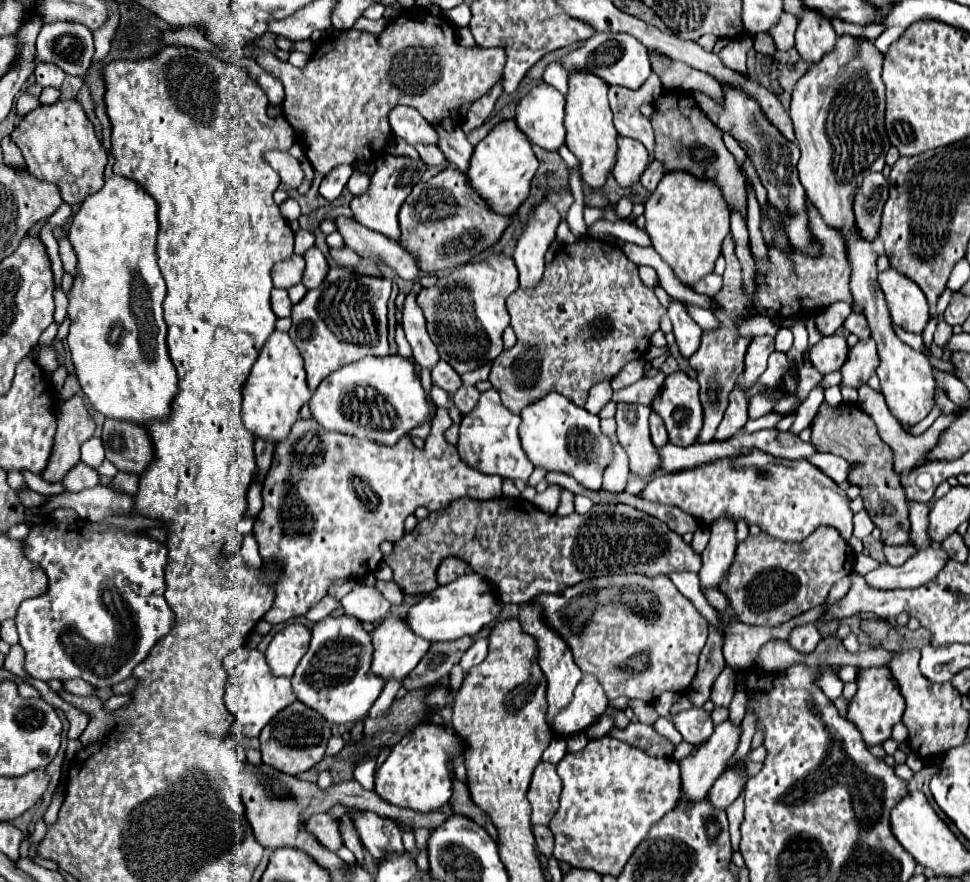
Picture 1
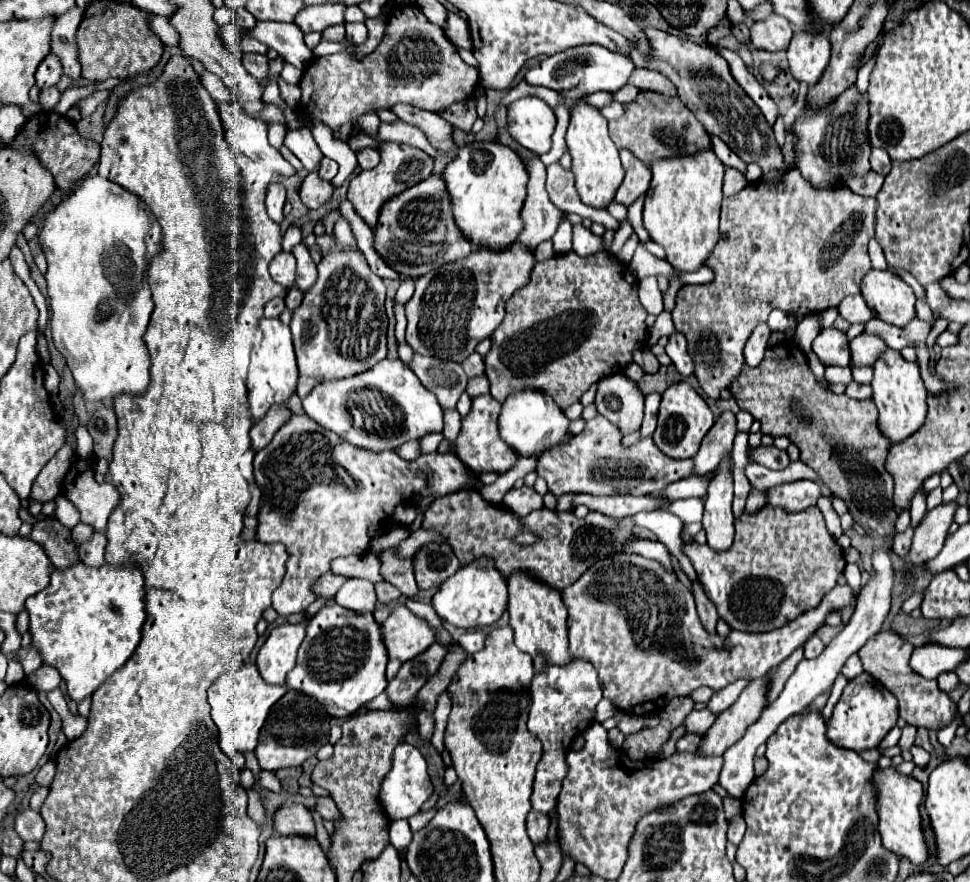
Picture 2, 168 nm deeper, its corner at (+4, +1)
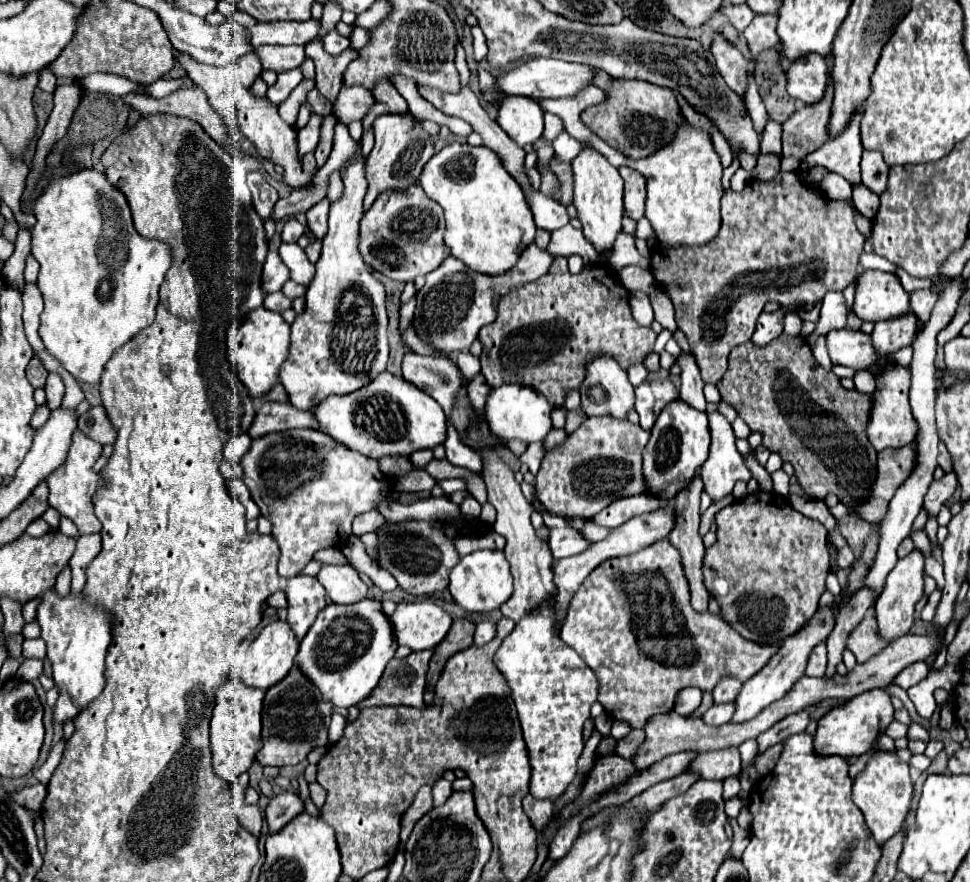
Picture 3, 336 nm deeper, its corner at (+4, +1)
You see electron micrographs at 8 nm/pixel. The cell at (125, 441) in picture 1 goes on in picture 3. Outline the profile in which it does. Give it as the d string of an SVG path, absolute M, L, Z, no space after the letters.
M92 407L78 419L78 429L100 445L112 445L116 431L104 411L104 407Z

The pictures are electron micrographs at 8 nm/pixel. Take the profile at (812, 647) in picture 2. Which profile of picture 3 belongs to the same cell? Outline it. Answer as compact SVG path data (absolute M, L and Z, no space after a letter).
M820 643L818 647L812 649L812 653L808 657L806 675L808 677L822 677L824 671L826 671L826 643Z

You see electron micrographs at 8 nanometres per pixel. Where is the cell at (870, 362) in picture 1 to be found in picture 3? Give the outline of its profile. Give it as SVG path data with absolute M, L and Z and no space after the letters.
M910 311L904 317L890 319L890 321L878 321L872 331L872 345L878 355L894 353L906 345L912 345L914 335L918 329L918 319Z

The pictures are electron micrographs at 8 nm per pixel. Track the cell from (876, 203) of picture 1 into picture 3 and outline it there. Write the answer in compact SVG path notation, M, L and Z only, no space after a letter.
M780 171L772 181L752 181L744 187L744 191L736 193L732 189L724 191L724 197L722 197L722 227L720 227L720 233L708 243L708 245L696 245L696 247L670 247L670 245L656 245L652 249L652 261L654 261L654 277L660 285L672 285L672 283L680 283L678 289L670 291L670 299L674 303L674 309L676 309L676 325L678 329L686 335L688 343L690 343L690 353L694 355L700 371L702 371L702 381L704 383L718 383L722 379L722 375L726 373L728 369L728 355L734 347L746 343L752 333L754 333L754 327L756 327L756 319L758 315L764 311L764 305L768 301L776 301L780 303L782 307L794 307L794 305L814 305L814 303L820 303L822 297L828 293L828 291L844 291L850 283L854 283L858 279L858 263L860 263L860 255L864 253L864 243L866 243L866 237L858 231L856 227L856 207L854 207L854 201L840 201L840 199L828 199L824 193L820 191L814 191L810 185L806 185L804 181L800 181L800 175L796 171L790 171L790 173L784 173Z

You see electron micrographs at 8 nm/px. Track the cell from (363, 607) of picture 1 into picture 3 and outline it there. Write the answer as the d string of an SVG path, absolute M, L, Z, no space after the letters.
M324 565L318 573L318 581L328 591L328 597L340 605L358 603L368 595L368 587L358 571L348 565Z

